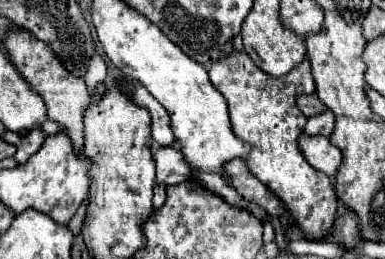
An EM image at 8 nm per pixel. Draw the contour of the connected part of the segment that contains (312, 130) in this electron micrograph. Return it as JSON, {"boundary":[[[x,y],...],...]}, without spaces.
{"boundary":[[[330,110],[308,118],[304,126],[304,134],[308,136],[330,136],[334,130],[334,114]]]}

